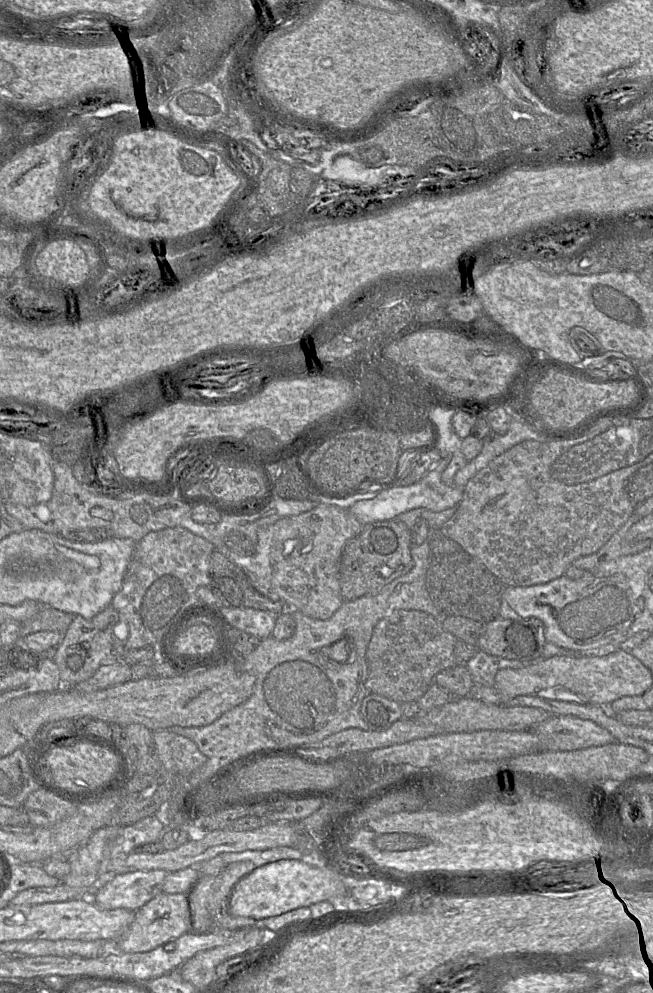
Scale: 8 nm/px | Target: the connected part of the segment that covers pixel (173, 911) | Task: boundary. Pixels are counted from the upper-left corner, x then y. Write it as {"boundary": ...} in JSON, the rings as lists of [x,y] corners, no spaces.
{"boundary":[[[161,892],[135,911],[134,921],[127,932],[116,940],[117,950],[123,953],[147,952],[190,930],[191,915],[187,893],[165,894]]]}

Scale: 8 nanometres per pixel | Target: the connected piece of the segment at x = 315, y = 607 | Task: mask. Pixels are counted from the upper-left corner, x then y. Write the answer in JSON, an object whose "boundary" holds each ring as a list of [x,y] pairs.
{"boundary":[[[319,504],[307,512],[282,518],[260,529],[252,553],[226,548],[226,556],[245,572],[258,592],[272,601],[286,604],[287,611],[300,611],[311,618],[325,620],[343,603],[339,579],[343,548],[365,525],[348,510]]]}

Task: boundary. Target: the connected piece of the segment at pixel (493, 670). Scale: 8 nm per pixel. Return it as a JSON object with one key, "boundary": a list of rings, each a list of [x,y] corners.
{"boundary":[[[477,650],[466,666],[472,675],[474,684],[480,686],[494,686],[494,677],[498,671],[508,668],[521,668],[533,663],[522,663],[518,660],[509,660]]]}

